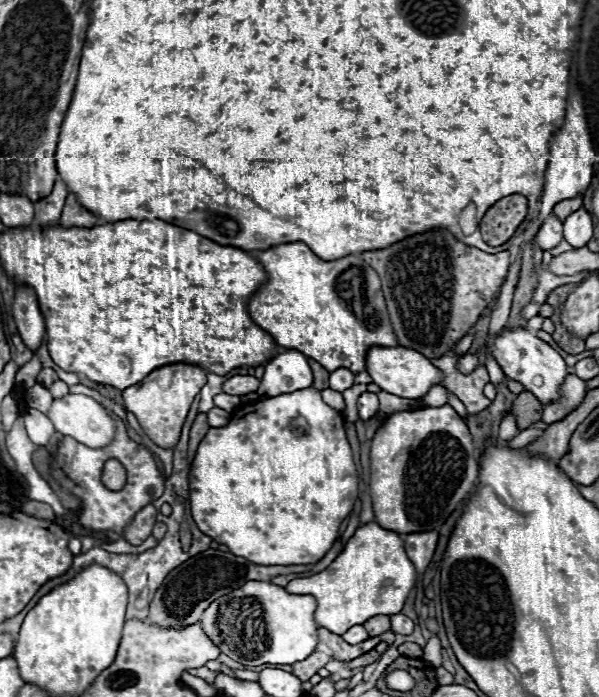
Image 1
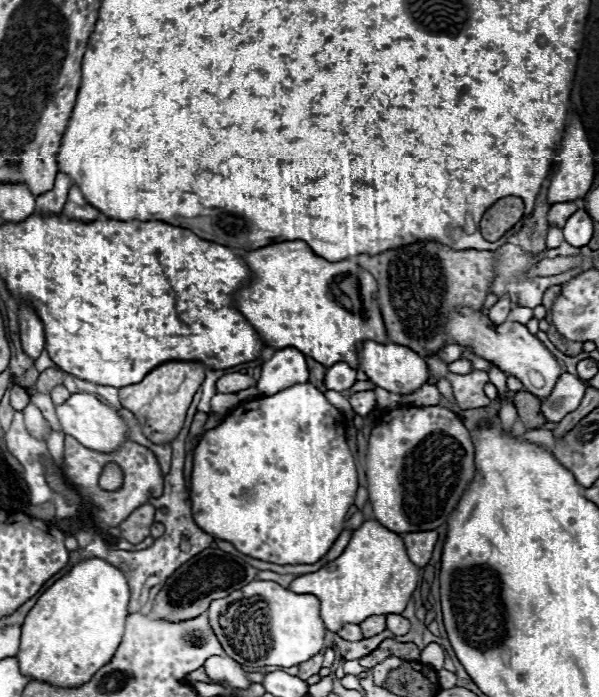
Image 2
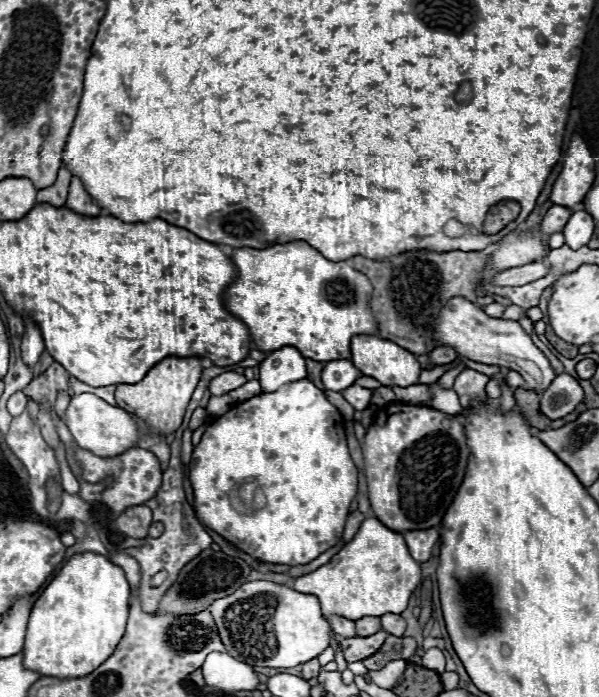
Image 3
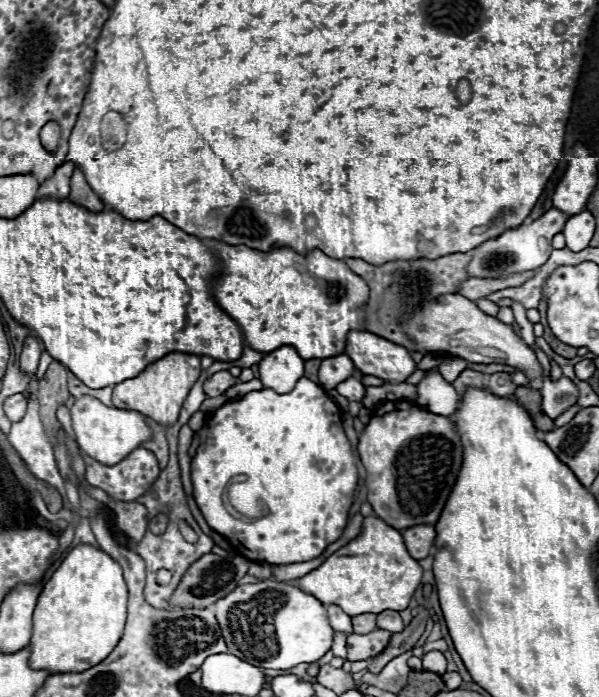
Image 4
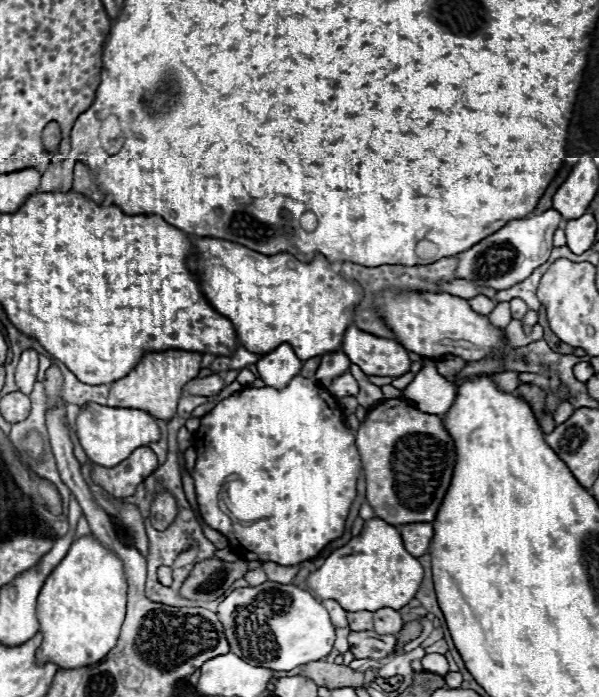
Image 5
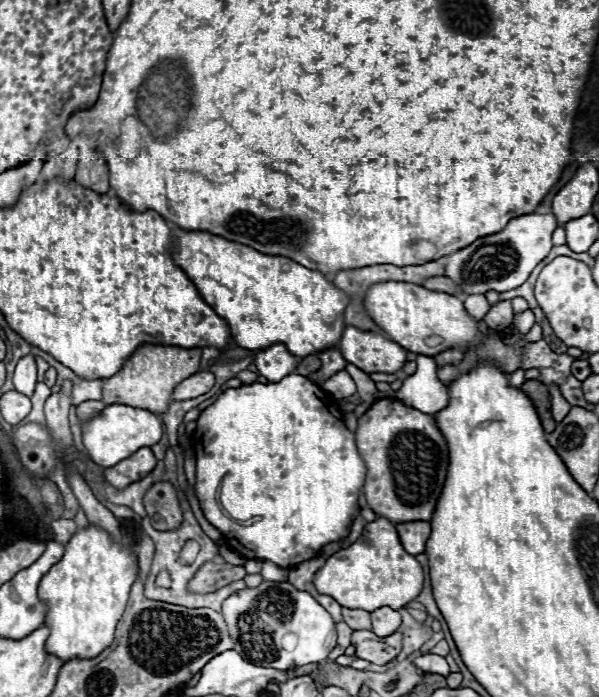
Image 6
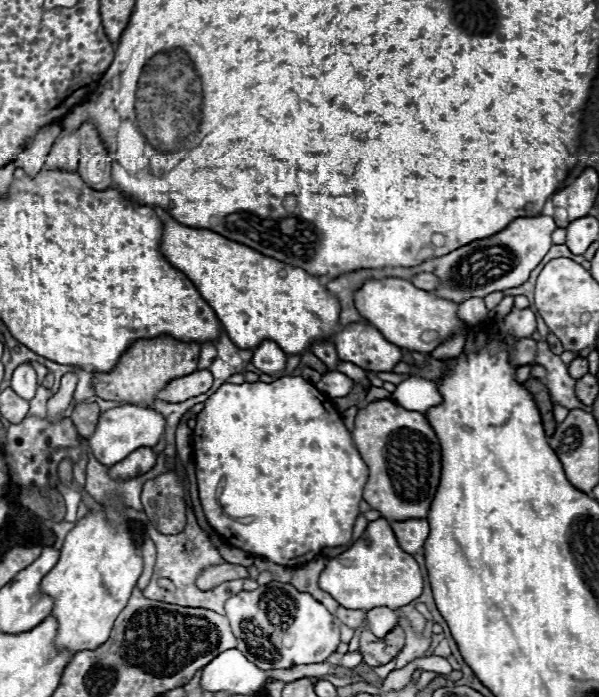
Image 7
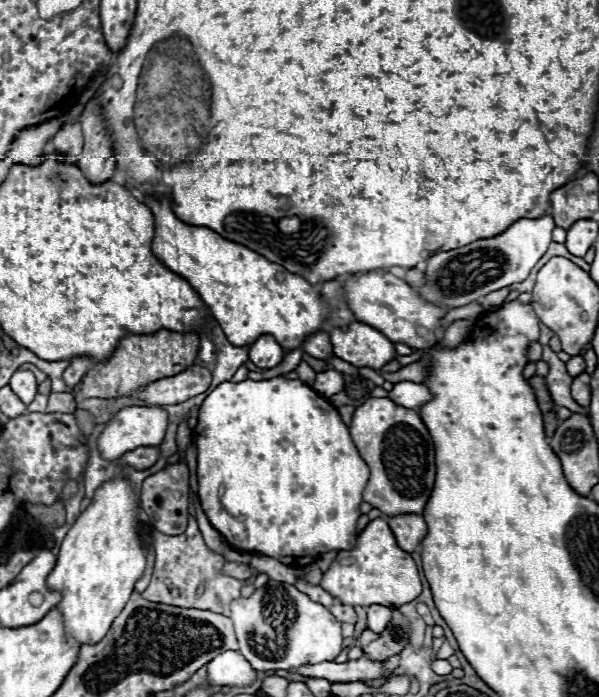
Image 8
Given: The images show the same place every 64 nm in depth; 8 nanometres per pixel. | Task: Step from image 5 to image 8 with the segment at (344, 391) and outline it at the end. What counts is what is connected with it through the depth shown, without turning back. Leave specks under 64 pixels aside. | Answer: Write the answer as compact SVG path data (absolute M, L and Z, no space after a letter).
M326 370L326 372L318 372L316 374L316 380L312 384L312 388L320 394L324 394L326 398L338 394L344 390L344 380L342 380L342 374L336 372L336 370Z

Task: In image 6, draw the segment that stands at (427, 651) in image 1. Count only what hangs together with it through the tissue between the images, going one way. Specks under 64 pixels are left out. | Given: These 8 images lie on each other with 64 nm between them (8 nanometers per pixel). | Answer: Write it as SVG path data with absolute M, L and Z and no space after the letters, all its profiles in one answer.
M424 654L424 656L414 660L414 666L420 668L422 672L428 672L428 674L440 674L440 676L448 676L450 674L448 662L438 654Z

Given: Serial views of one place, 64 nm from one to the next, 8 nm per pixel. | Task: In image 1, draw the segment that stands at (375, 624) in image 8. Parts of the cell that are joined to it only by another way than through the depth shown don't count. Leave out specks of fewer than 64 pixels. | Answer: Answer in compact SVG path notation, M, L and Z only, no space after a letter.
M394 614L392 618L390 618L390 630L392 632L396 632L396 634L412 634L412 630L414 630L414 624L412 624L412 620L408 618L408 616L404 616L404 614Z

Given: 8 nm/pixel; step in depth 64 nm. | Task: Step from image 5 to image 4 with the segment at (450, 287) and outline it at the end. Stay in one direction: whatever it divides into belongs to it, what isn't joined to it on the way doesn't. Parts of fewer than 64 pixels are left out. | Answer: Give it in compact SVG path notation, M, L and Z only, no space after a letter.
M532 270L528 274L516 274L516 278L504 278L504 282L484 282L484 278L468 278L466 282L460 282L456 286L456 292L464 298L478 300L478 298L484 298L496 290L520 286L520 282L526 282L528 278L532 278L532 274L536 274L536 270Z

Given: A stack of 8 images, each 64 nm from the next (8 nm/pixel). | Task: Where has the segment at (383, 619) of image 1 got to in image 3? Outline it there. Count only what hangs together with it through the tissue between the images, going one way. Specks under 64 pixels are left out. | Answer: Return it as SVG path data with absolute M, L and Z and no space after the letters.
M364 616L360 620L356 620L356 634L358 636L368 636L368 634L376 634L376 630L380 630L380 618L378 616Z

